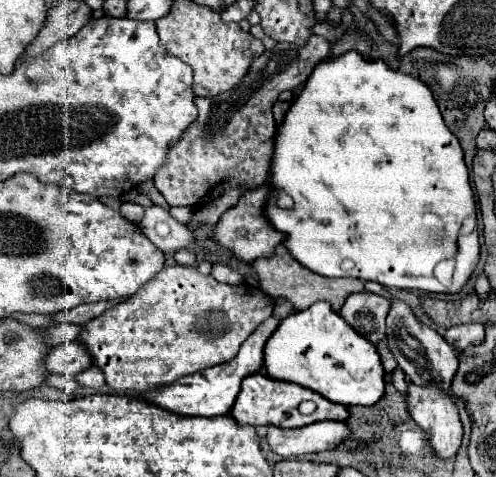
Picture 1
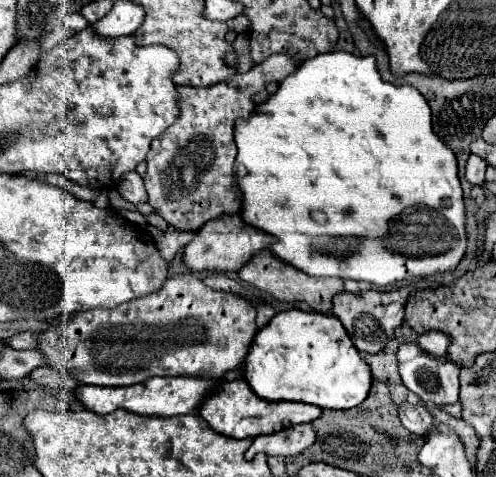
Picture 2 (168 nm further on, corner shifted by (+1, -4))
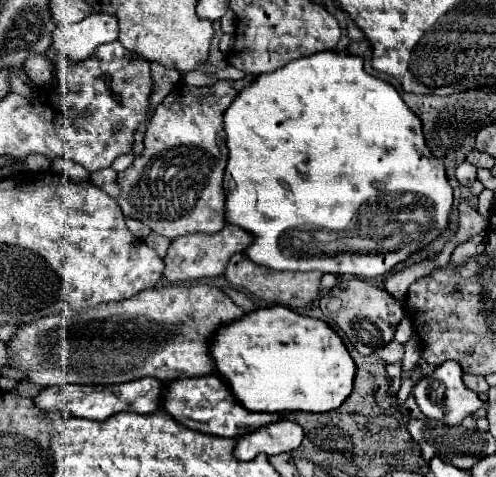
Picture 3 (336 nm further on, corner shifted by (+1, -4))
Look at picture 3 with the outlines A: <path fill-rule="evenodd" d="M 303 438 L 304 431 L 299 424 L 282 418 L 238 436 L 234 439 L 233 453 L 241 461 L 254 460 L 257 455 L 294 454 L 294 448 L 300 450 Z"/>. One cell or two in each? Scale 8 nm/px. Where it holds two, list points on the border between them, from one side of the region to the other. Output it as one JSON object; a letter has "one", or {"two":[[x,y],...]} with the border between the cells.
{"A":"one"}

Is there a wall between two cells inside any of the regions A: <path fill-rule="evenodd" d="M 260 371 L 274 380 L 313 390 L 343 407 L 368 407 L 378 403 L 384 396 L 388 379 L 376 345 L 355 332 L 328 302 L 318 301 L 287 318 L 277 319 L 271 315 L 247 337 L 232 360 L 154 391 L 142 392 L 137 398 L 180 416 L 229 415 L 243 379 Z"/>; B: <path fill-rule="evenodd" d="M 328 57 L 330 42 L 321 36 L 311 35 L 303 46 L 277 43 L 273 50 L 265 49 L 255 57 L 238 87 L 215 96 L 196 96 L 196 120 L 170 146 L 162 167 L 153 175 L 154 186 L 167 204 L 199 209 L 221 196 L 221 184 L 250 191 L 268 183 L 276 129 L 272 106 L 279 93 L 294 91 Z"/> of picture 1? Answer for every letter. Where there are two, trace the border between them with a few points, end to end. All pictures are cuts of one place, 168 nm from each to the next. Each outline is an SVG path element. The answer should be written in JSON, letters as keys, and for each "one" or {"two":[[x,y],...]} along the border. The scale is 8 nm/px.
{"A":{"two":[[280,319],[264,343],[262,370]]},"B":"one"}

